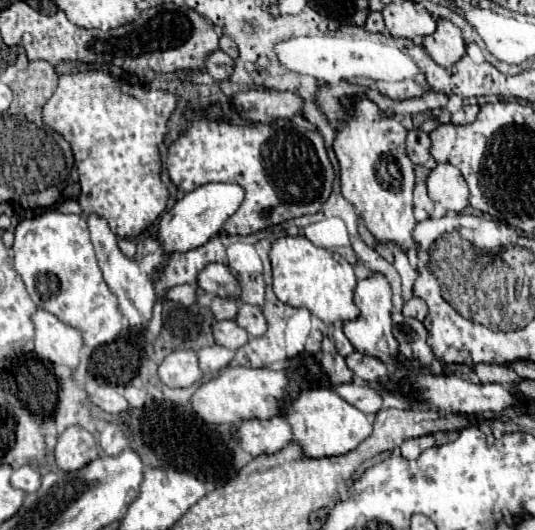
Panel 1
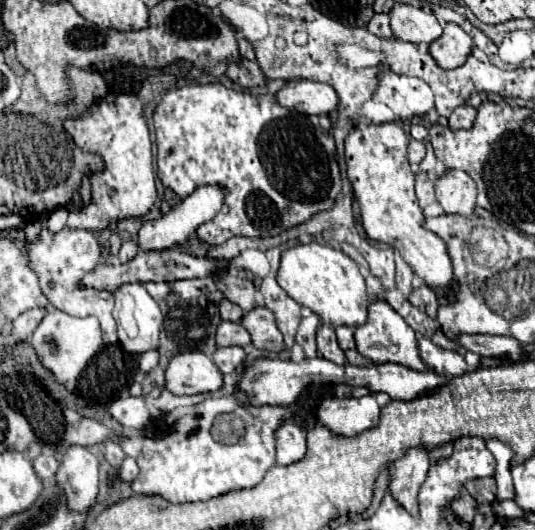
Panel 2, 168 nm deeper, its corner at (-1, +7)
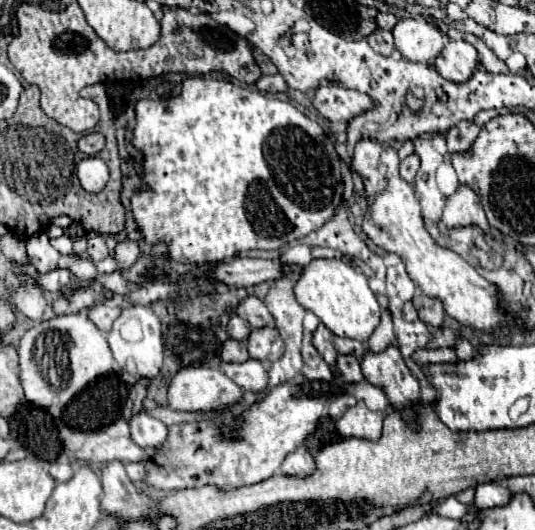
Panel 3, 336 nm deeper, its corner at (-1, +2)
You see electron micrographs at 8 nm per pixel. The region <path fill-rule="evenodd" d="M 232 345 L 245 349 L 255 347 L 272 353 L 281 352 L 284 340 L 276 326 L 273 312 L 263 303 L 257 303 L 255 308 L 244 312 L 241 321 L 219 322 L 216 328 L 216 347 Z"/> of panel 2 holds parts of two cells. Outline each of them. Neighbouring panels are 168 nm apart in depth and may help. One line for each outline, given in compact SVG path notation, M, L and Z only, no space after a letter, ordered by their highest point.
M257 303L255 308L244 312L240 322L251 335L251 347L272 353L283 350L284 340L276 326L275 315L263 303Z
M222 320L216 328L216 347L232 345L242 346L245 349L251 347L251 335L240 321Z

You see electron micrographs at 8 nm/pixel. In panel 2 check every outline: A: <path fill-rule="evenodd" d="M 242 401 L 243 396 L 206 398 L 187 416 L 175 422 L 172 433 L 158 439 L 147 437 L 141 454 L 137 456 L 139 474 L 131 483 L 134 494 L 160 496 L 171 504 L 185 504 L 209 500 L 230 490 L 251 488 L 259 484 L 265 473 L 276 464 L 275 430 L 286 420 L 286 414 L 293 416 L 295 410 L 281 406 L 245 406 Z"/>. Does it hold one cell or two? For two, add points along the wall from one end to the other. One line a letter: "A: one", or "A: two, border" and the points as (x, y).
A: one

